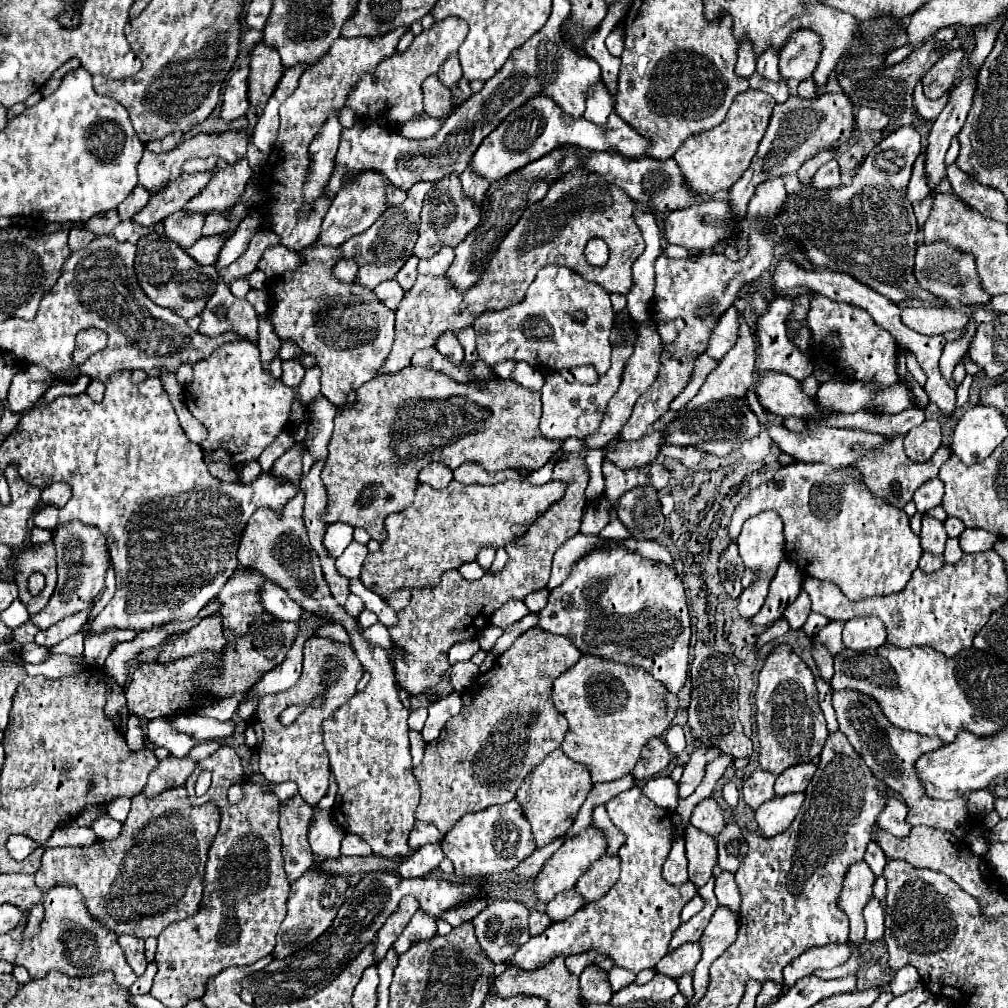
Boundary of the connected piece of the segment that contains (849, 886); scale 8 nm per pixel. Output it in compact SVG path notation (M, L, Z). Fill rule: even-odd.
M862 861L858 865L852 865L850 873L846 875L844 887L842 887L844 891L842 891L842 897L840 897L840 905L848 913L850 921L849 939L859 944L865 939L865 923L864 917L862 917L862 909L866 907L866 903L872 897L874 881L876 881L876 875Z

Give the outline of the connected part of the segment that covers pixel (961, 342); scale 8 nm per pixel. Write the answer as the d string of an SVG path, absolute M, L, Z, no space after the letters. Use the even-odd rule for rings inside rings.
M970 319L962 333L963 335L959 339L945 344L939 360L939 368L942 376L947 380L948 385L955 390L958 386L955 384L952 374L956 364L964 359L964 355L966 355L969 349L972 337L976 333L976 321Z

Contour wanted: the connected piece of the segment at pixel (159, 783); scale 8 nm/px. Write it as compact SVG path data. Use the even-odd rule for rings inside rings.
M166 757L158 763L156 769L150 771L150 777L148 777L148 783L146 787L142 789L140 795L144 797L156 797L160 795L162 791L166 789L172 789L172 787L180 787L184 785L186 777L190 777L190 773L194 771L194 761L190 759L178 759L178 757Z

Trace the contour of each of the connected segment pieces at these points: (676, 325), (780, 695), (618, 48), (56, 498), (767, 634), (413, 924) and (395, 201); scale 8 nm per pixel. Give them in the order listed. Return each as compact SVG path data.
M674 319L674 321L668 321L666 325L658 325L658 333L662 337L662 343L666 343L666 345L674 343L676 337L678 337L678 333L680 333L680 329L684 325L685 323L682 319Z
M790 645L774 647L758 675L756 725L760 741L760 767L774 775L798 763L818 763L818 755L828 737L826 721L818 705L814 675Z
M614 29L606 39L606 46L609 52L616 57L620 57L622 49L624 49L624 41L622 41L622 29Z
M52 485L50 489L42 491L42 501L46 505L54 505L54 507L64 507L70 501L72 493L68 485Z
M780 617L776 623L772 623L762 635L758 635L758 639L756 639L756 647L762 647L764 643L768 643L770 639L774 639L774 637L782 637L782 635L786 635L788 633L788 621L784 619L784 617Z
M416 911L414 917L410 919L410 923L406 925L406 929L402 931L402 935L396 939L394 949L398 955L402 955L410 949L412 943L432 939L434 935L436 935L436 919L422 913L422 911Z
M380 173L380 175L384 179L384 183L386 183L386 201L388 201L388 205L402 205L402 201L406 199L406 191L396 187L394 183L390 183L390 179L384 173Z

